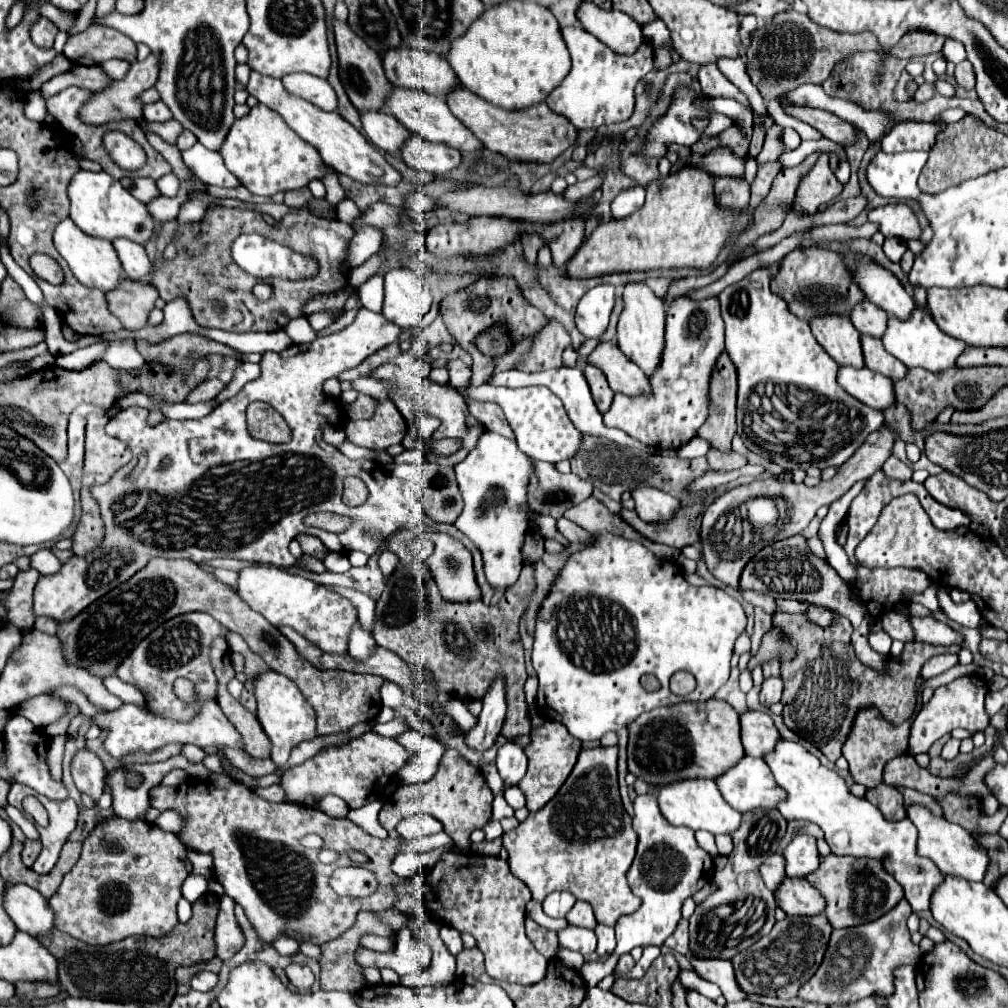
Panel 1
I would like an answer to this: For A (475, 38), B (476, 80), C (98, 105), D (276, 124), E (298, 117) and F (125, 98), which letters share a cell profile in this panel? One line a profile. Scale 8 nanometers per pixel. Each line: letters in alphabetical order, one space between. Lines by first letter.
A B
C F
D
E

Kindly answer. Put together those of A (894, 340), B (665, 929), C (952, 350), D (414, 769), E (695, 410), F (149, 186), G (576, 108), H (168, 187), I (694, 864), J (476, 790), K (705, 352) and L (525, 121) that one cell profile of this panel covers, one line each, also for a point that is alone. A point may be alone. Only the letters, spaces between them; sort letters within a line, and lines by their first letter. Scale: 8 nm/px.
A C
B I
D
E K
F
G
H
J
L

